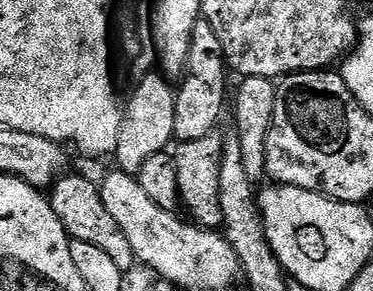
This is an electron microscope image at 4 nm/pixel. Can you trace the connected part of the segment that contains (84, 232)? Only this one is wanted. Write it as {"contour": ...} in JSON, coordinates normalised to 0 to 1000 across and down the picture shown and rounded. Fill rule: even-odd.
{"contour":[[[185,591],[155,612],[129,670],[147,742],[158,742],[158,770],[169,770],[188,821],[209,818],[233,838],[255,838],[255,852],[268,852],[322,928],[354,924],[362,911],[357,856],[340,828],[340,811],[330,811],[330,784],[308,770],[298,729],[287,729],[287,711],[276,704],[268,636],[257,622],[214,612],[212,601],[196,595]]]}

